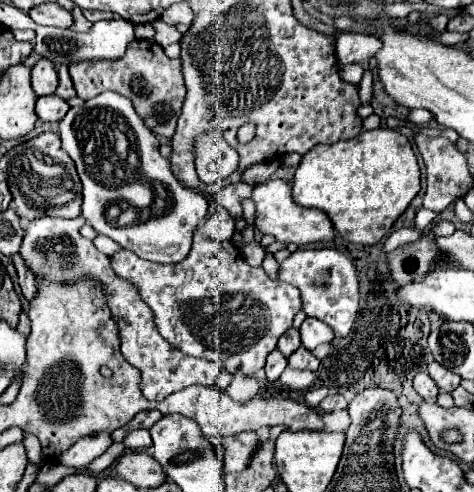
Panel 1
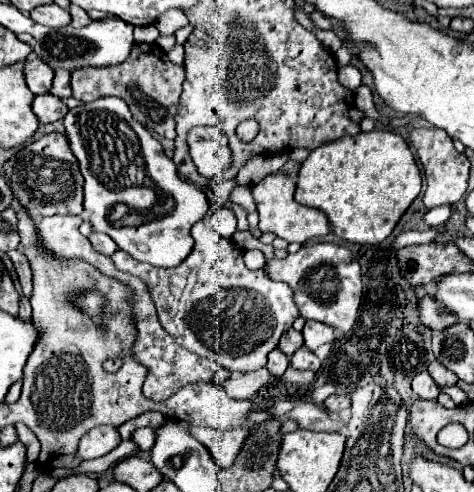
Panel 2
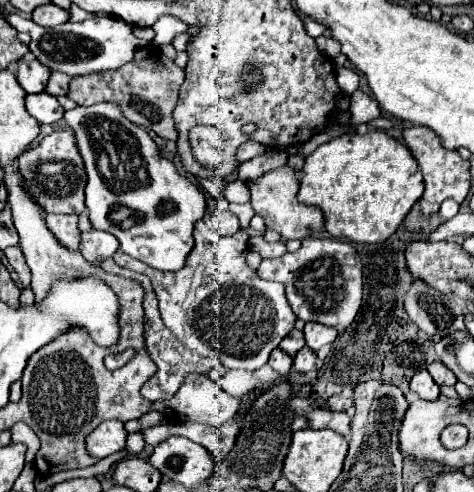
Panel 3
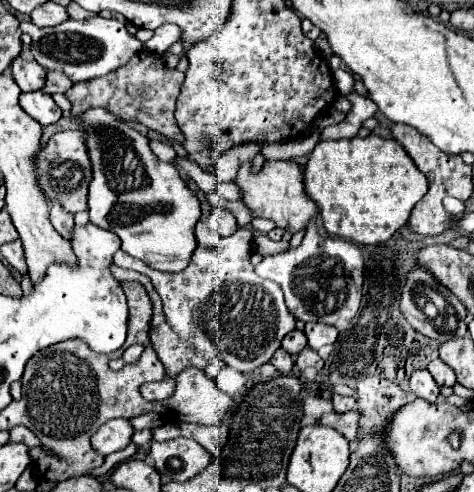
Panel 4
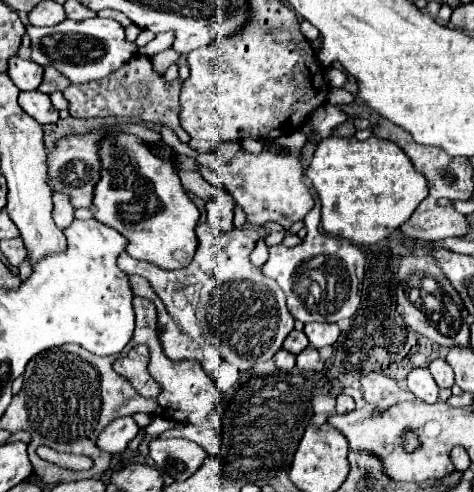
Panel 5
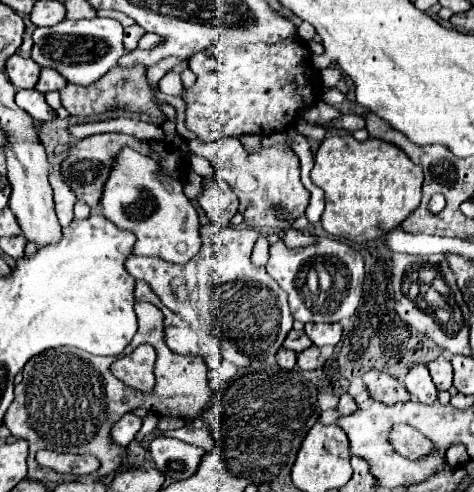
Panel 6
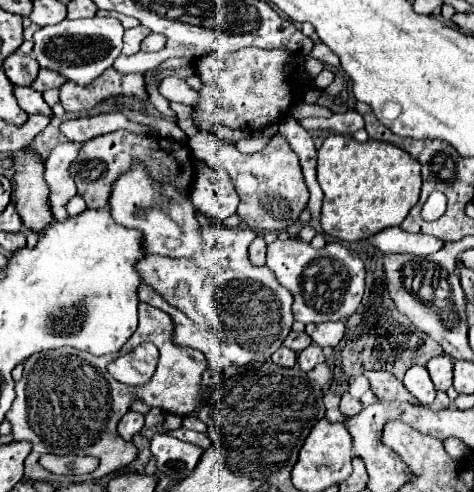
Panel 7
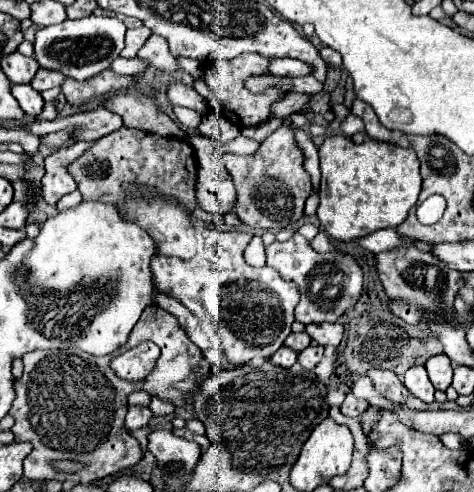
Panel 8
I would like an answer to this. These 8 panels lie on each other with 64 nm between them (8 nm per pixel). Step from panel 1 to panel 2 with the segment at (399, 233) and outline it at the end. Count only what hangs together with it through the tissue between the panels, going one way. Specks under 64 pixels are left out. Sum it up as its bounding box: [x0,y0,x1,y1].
[393,228,445,249]

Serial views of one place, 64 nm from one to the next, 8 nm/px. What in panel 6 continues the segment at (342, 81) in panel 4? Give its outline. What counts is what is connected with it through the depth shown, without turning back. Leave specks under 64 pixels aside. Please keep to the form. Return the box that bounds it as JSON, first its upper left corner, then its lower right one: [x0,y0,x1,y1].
[320,68,342,88]

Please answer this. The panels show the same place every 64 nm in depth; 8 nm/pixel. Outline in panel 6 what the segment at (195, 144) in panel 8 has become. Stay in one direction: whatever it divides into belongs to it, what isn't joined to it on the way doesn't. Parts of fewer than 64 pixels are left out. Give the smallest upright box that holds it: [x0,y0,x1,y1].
[198,180,238,226]

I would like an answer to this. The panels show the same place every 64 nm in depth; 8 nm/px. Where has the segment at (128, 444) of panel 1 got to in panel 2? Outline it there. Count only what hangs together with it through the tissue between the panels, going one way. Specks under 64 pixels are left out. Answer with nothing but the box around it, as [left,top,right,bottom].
[132,428,154,450]

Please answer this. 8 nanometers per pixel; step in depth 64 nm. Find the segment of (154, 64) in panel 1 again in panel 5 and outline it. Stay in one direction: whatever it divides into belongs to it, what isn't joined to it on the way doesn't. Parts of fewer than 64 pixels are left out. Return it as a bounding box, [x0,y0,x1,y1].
[62,54,190,142]

